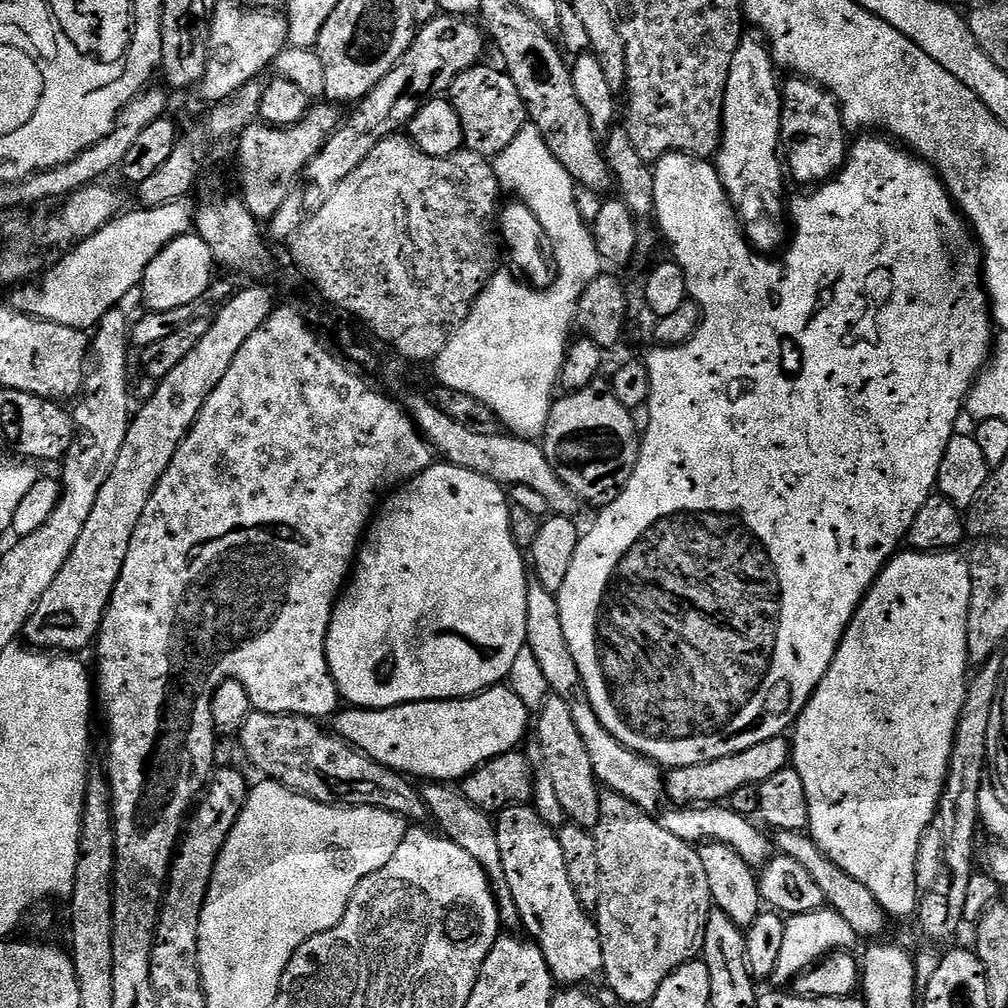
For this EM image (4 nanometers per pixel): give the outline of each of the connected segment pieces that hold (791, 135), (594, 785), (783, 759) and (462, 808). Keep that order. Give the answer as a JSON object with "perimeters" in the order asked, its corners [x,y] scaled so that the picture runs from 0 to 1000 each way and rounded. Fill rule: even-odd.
{"perimeters":[[[[782,77],[776,83],[774,138],[780,144],[780,167],[794,183],[813,185],[825,178],[841,158],[842,128],[837,125],[833,101],[805,77]]],[[[550,689],[543,693],[536,702],[536,711],[530,714],[530,734],[537,740],[539,765],[544,765],[547,787],[554,792],[561,811],[566,816],[587,823],[594,814],[595,780],[589,769],[589,760],[585,760],[585,747],[581,740],[577,740],[577,731],[569,721],[569,711],[562,696]]],[[[781,729],[769,730],[744,744],[736,744],[727,750],[709,753],[700,758],[689,758],[687,761],[666,763],[659,773],[659,788],[671,800],[710,800],[726,791],[733,781],[747,778],[753,780],[760,776],[772,764],[783,761],[786,752],[786,739]]],[[[427,776],[418,781],[418,790],[420,795],[423,796],[425,807],[430,814],[433,813],[436,819],[434,819],[434,822],[441,830],[457,839],[458,843],[461,843],[478,859],[491,887],[497,920],[504,925],[515,924],[518,915],[514,907],[514,901],[510,898],[505,876],[502,875],[502,865],[498,858],[498,845],[494,838],[491,814],[462,793],[457,785],[453,783],[450,785],[446,782],[449,781],[437,776]]]]}

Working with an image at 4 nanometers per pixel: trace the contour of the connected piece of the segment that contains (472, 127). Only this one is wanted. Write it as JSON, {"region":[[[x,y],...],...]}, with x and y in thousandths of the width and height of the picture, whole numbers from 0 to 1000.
{"region":[[[474,62],[450,77],[446,98],[458,120],[460,147],[475,155],[491,157],[502,149],[502,145],[506,145],[506,141],[510,141],[510,137],[514,137],[514,129],[518,129],[525,118],[518,93],[514,93],[514,85],[510,85],[503,70],[499,66],[487,67],[480,63]]]}

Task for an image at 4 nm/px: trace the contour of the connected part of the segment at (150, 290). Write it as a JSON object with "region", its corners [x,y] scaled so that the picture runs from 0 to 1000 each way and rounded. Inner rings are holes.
{"region":[[[193,232],[177,235],[169,240],[149,260],[149,264],[143,273],[141,291],[148,307],[153,310],[167,309],[173,305],[184,305],[187,302],[193,302],[201,295],[212,281],[212,259],[208,252],[208,244],[200,240],[200,236]]]}

